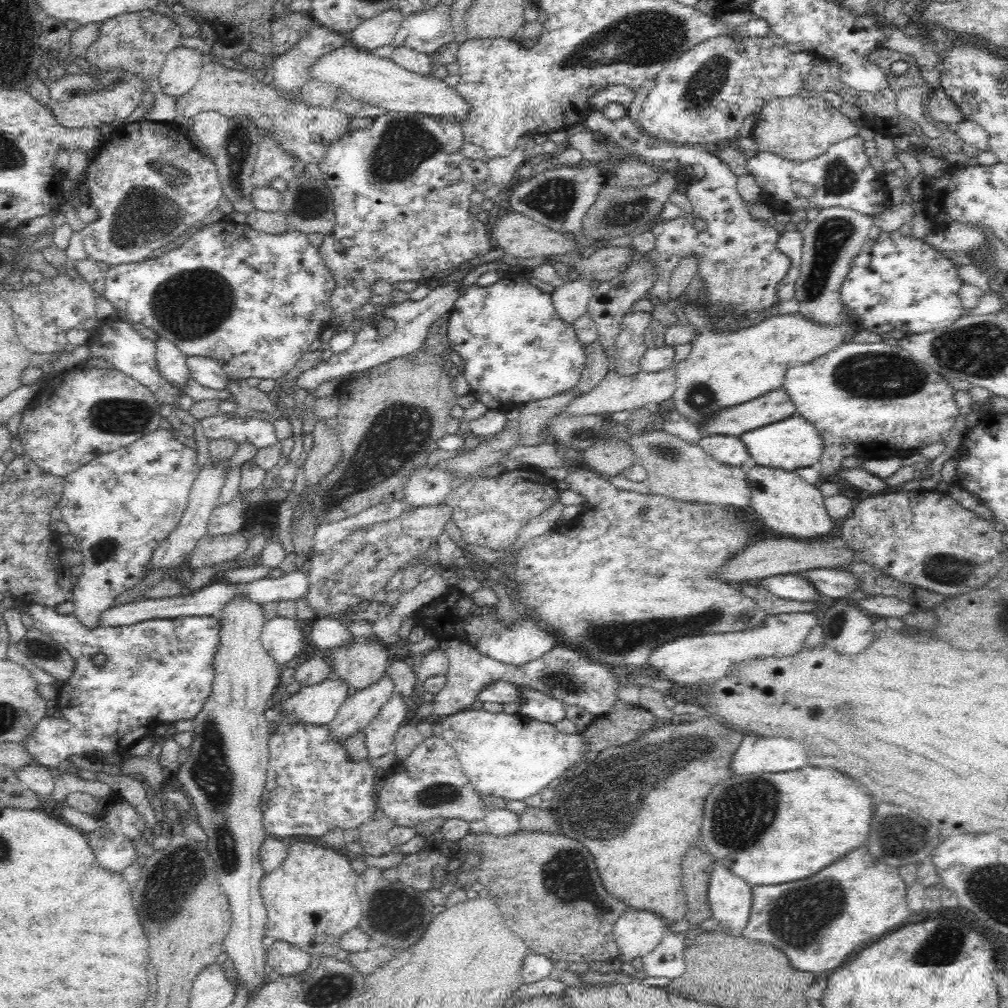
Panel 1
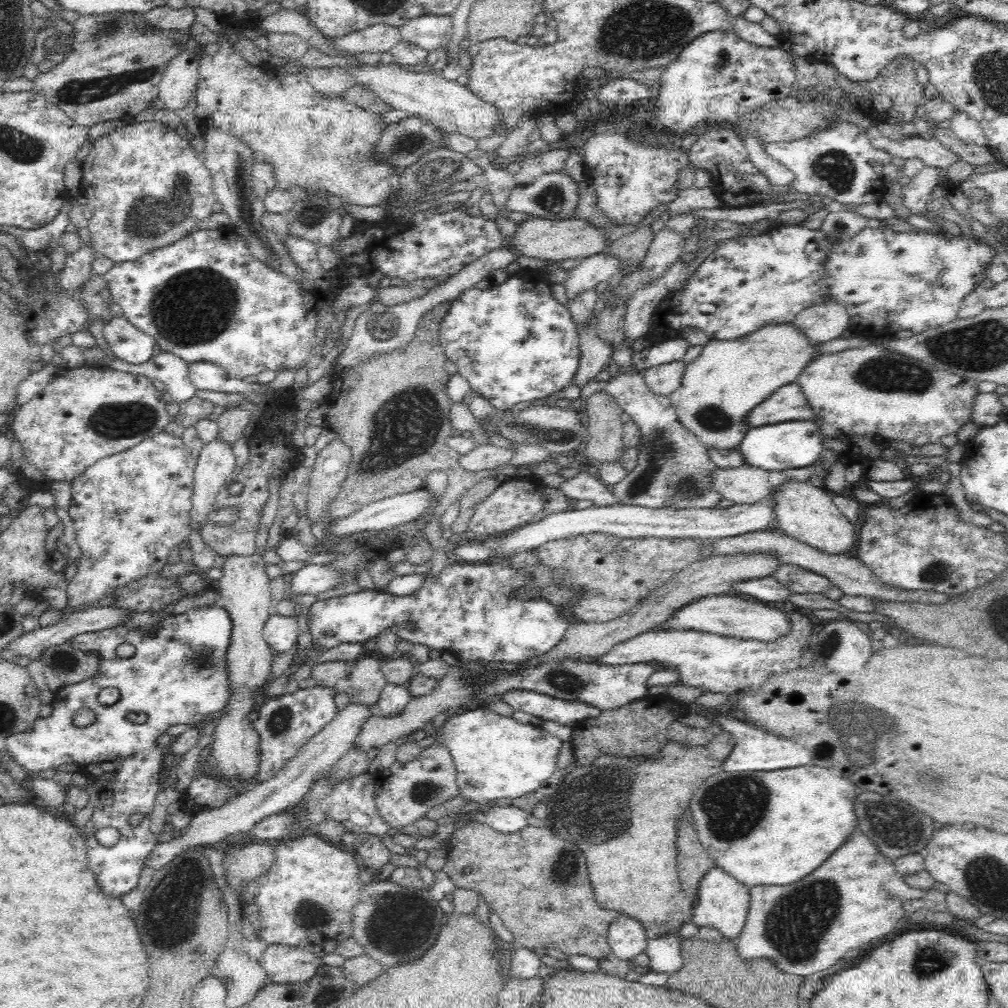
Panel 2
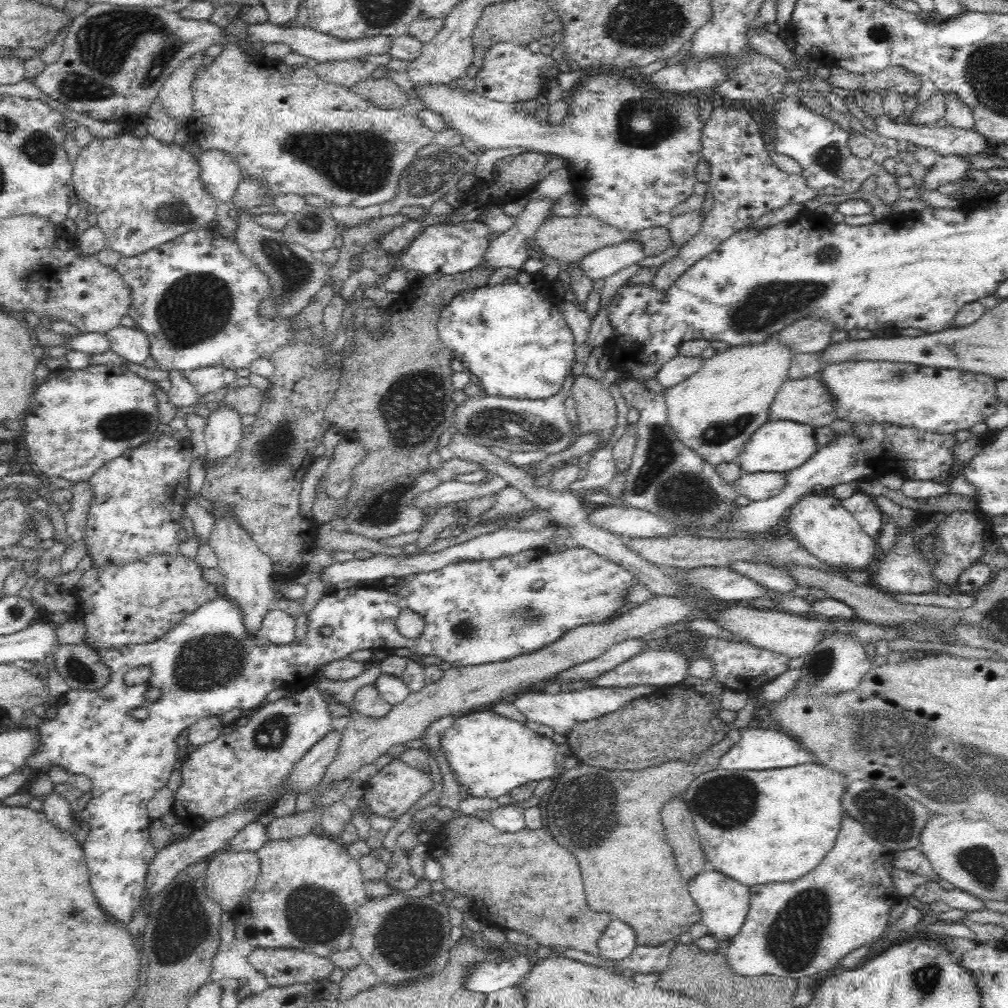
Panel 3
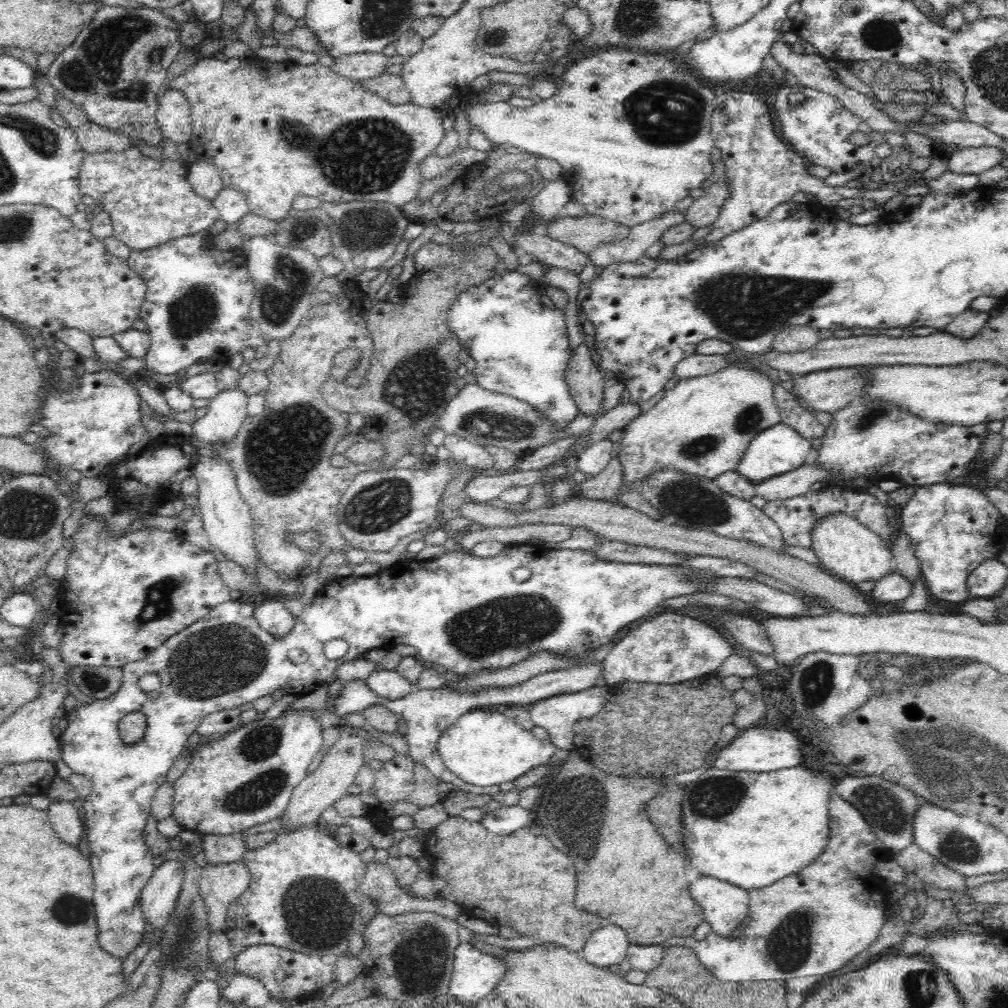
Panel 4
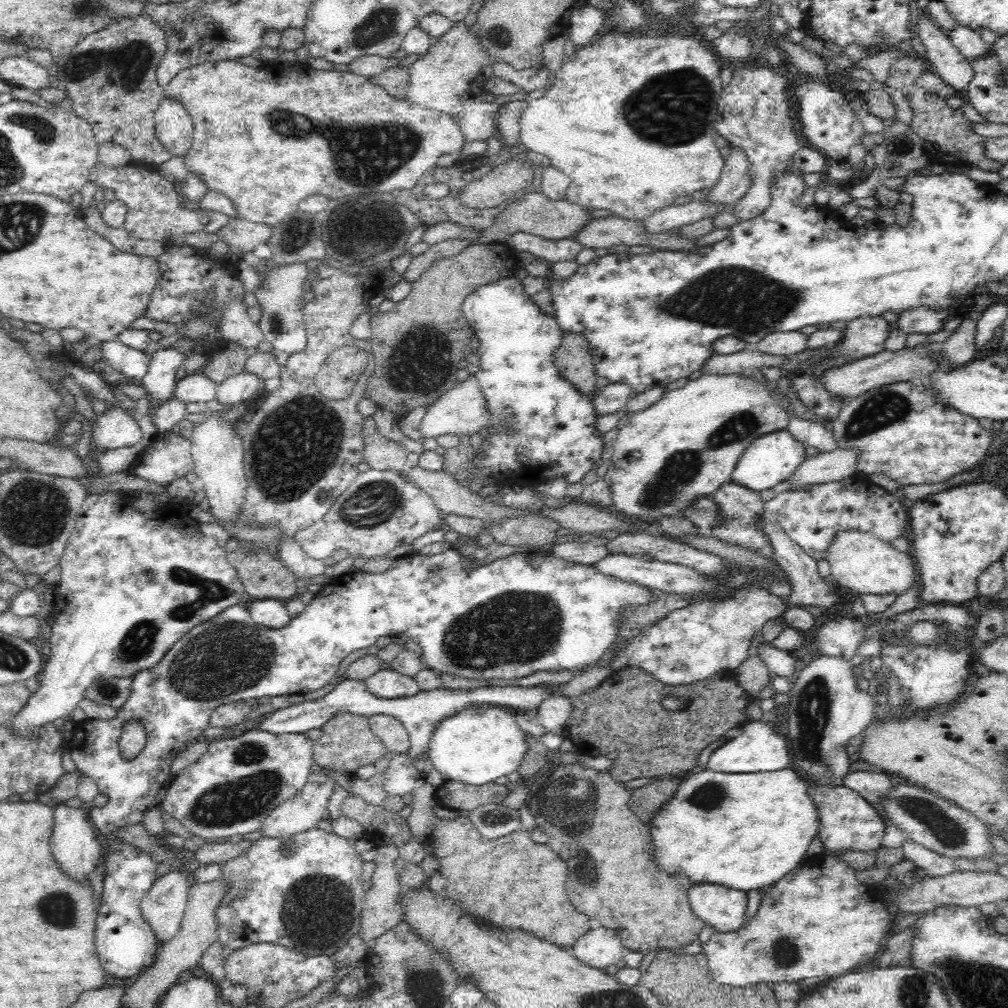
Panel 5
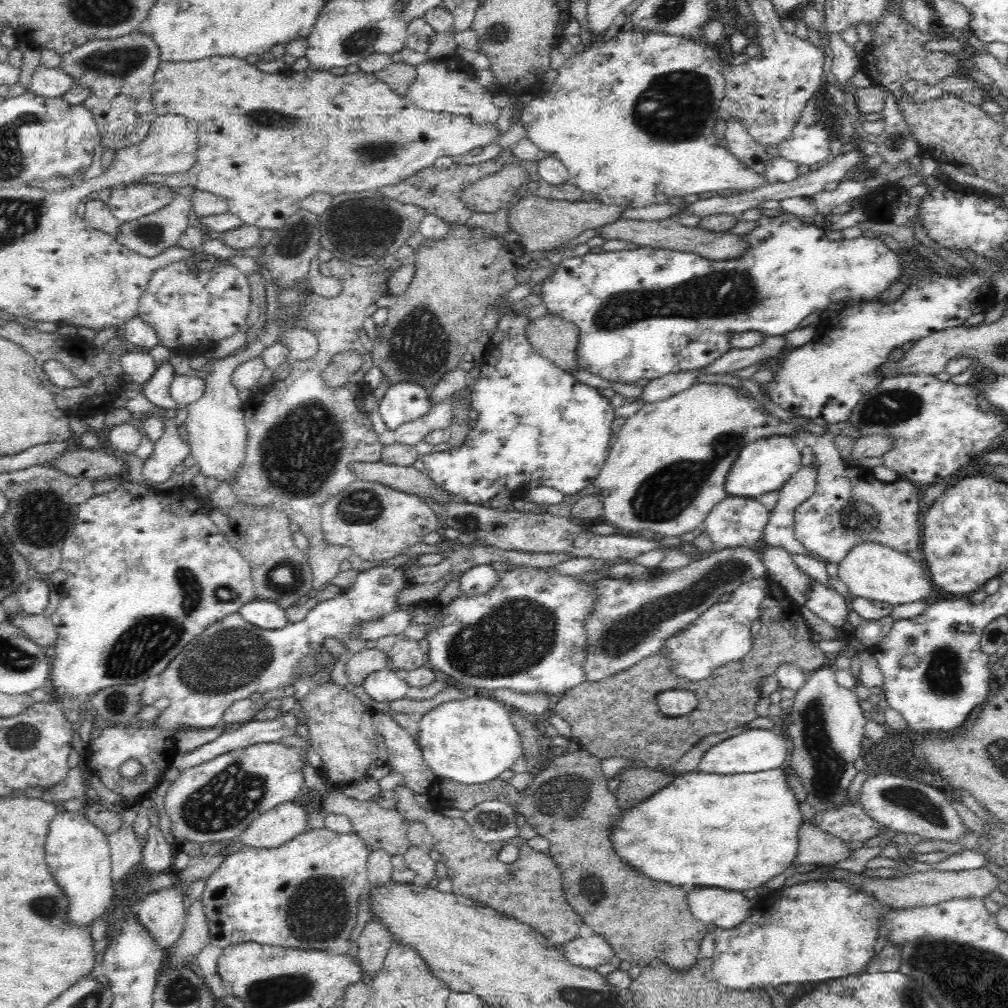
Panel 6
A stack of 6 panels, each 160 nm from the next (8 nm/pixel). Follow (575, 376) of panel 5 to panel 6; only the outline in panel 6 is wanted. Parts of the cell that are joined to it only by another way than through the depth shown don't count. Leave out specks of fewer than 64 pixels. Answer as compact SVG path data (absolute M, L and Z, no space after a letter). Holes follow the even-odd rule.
M550 314L530 321L526 334L529 344L540 356L569 374L580 370L576 354L579 328L576 325Z

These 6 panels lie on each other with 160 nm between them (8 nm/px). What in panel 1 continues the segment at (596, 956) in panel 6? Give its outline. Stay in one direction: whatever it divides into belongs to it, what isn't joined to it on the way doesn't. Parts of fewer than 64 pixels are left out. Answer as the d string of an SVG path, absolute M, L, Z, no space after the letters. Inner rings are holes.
M628 908L614 923L615 941L622 962L630 962L652 952L670 931L665 920L652 911Z

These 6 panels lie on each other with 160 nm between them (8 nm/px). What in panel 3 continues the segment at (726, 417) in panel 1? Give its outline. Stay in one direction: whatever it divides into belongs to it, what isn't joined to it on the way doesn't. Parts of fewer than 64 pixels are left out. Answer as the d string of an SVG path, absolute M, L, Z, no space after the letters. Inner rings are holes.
M817 373L803 380L786 381L769 407L768 420L830 426L836 419L833 397L819 379Z

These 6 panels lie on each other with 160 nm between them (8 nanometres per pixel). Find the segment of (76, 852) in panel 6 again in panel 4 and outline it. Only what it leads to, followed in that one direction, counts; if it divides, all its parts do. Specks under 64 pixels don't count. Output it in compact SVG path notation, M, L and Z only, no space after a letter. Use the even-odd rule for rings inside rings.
M66 800L51 802L47 808L47 815L50 824L54 826L56 836L65 843L76 846L85 834L85 827L78 815L78 809L71 802Z

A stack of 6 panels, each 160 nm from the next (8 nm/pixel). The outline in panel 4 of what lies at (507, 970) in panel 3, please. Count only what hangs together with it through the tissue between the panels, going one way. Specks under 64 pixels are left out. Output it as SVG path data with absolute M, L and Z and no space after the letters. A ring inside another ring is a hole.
M460 943L454 950L453 975L449 994L460 1004L482 1004L496 990L507 964L484 954L470 943Z

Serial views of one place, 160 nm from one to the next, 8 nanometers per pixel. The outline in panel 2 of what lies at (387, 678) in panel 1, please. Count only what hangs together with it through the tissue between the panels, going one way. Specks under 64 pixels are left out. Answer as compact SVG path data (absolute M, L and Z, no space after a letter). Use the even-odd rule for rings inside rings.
M350 702L344 708L338 709L336 716L318 734L315 734L300 747L300 750L288 759L282 770L272 778L252 786L250 790L238 795L234 800L224 803L220 808L200 811L192 816L189 824L184 828L180 837L170 842L157 843L148 854L145 863L151 871L159 870L168 861L186 850L204 848L214 844L222 844L229 839L249 834L252 827L260 820L286 810L302 800L314 780L326 776L333 768L333 764L344 756L353 746L361 731L362 725L374 715L375 709L367 704Z

